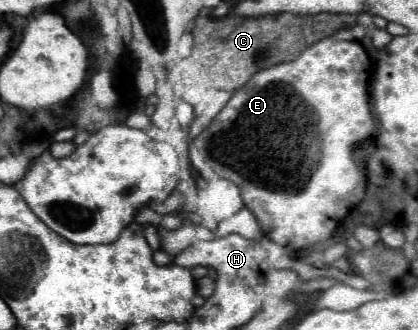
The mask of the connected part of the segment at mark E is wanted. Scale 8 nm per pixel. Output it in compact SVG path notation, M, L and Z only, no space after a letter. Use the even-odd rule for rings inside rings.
M323 38L317 44L309 46L297 60L293 62L283 62L277 64L273 68L261 70L257 72L241 90L237 90L233 94L233 98L227 102L227 106L217 114L217 118L209 124L209 128L205 128L197 138L193 138L193 142L189 144L189 162L193 166L193 172L199 174L201 178L205 178L207 182L217 180L217 178L225 178L237 184L237 188L241 190L243 202L245 206L255 214L255 218L259 220L259 226L263 230L263 234L281 246L291 246L293 250L301 250L307 248L311 244L323 242L327 238L331 238L331 234L335 232L335 228L339 226L339 222L347 216L347 212L357 206L363 196L365 196L365 174L355 166L355 162L351 160L351 148L359 142L363 142L365 138L375 134L375 124L371 118L371 108L369 108L369 96L367 96L367 78L369 78L369 58L365 48L351 40L351 42L341 42L335 38Z

